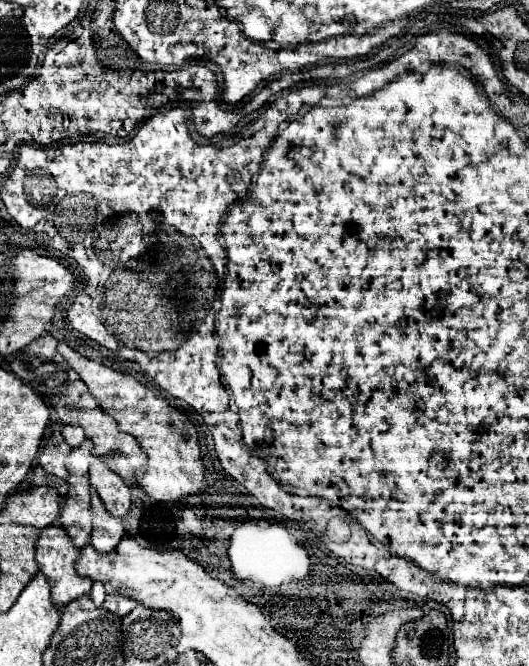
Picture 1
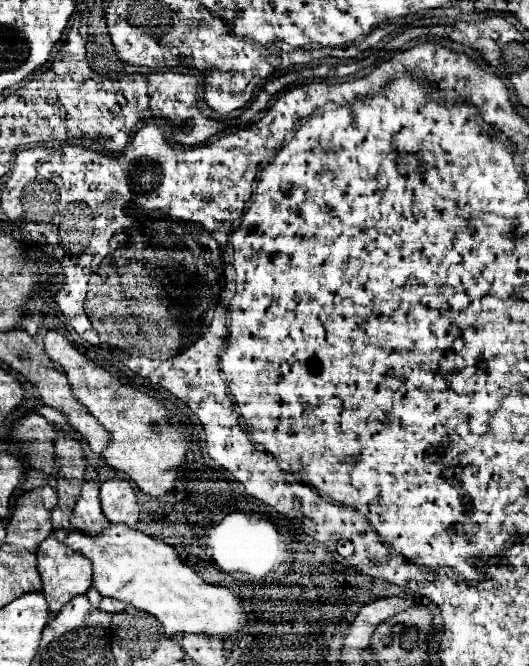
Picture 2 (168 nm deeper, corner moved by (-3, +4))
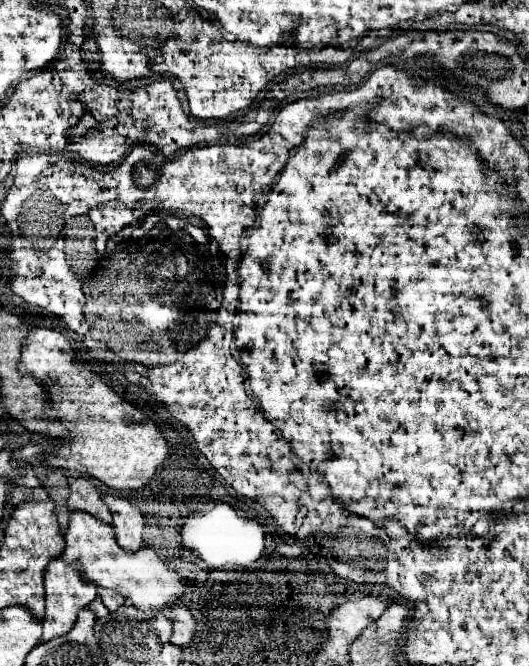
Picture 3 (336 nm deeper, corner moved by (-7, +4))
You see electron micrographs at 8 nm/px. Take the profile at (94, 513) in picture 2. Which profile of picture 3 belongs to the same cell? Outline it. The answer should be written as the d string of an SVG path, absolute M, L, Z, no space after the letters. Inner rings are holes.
M70 478L68 508L88 512L88 514L92 514L94 518L100 518L106 524L112 522L112 516L108 514L108 508L104 506L100 492L96 490L92 480L88 480L88 478Z

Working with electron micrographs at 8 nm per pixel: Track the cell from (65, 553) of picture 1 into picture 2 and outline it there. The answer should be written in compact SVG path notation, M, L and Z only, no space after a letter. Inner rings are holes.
M46 538L40 544L36 556L38 556L38 572L42 578L42 592L46 596L46 602L52 614L58 614L60 606L64 606L76 594L86 594L88 588L92 586L92 566L88 558L76 554L72 548L58 542L56 538Z

